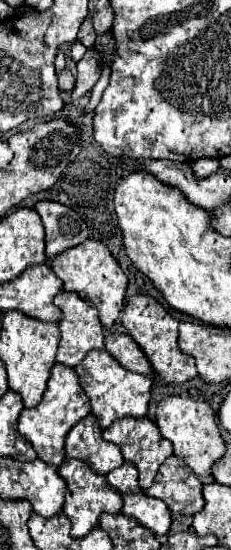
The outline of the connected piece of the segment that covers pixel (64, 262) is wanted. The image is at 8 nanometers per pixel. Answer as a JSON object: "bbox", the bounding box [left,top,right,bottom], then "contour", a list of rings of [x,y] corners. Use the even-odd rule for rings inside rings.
{"bbox":[49,238,127,328],"contour":[[[87,238],[83,246],[73,246],[71,250],[67,250],[67,254],[59,254],[59,258],[53,258],[49,266],[63,280],[63,288],[77,292],[83,300],[95,306],[99,310],[101,324],[105,328],[111,328],[111,324],[119,318],[119,312],[123,310],[125,292],[127,292],[127,276],[119,268],[117,260],[111,256],[109,248],[101,240]]]}

